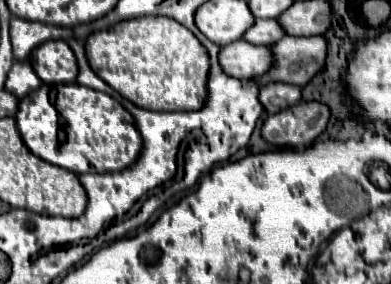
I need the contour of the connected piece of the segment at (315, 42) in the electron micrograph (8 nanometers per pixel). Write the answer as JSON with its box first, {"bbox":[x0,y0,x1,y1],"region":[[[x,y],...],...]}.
{"bbox":[256,36,328,86],"region":[[[284,36],[272,46],[272,52],[276,52],[276,66],[256,80],[260,84],[288,82],[306,86],[324,68],[328,42],[324,36]]]}

